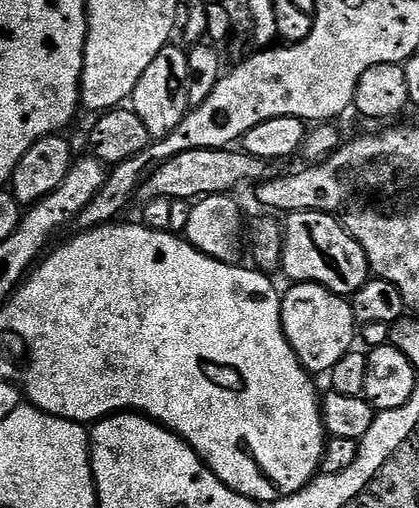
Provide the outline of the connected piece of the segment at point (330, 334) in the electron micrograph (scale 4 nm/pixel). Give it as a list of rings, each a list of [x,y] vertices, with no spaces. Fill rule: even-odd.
[[[296,283],[289,289],[290,292],[282,295],[282,328],[286,340],[307,371],[328,373],[356,343],[356,324],[350,299],[315,283]]]

